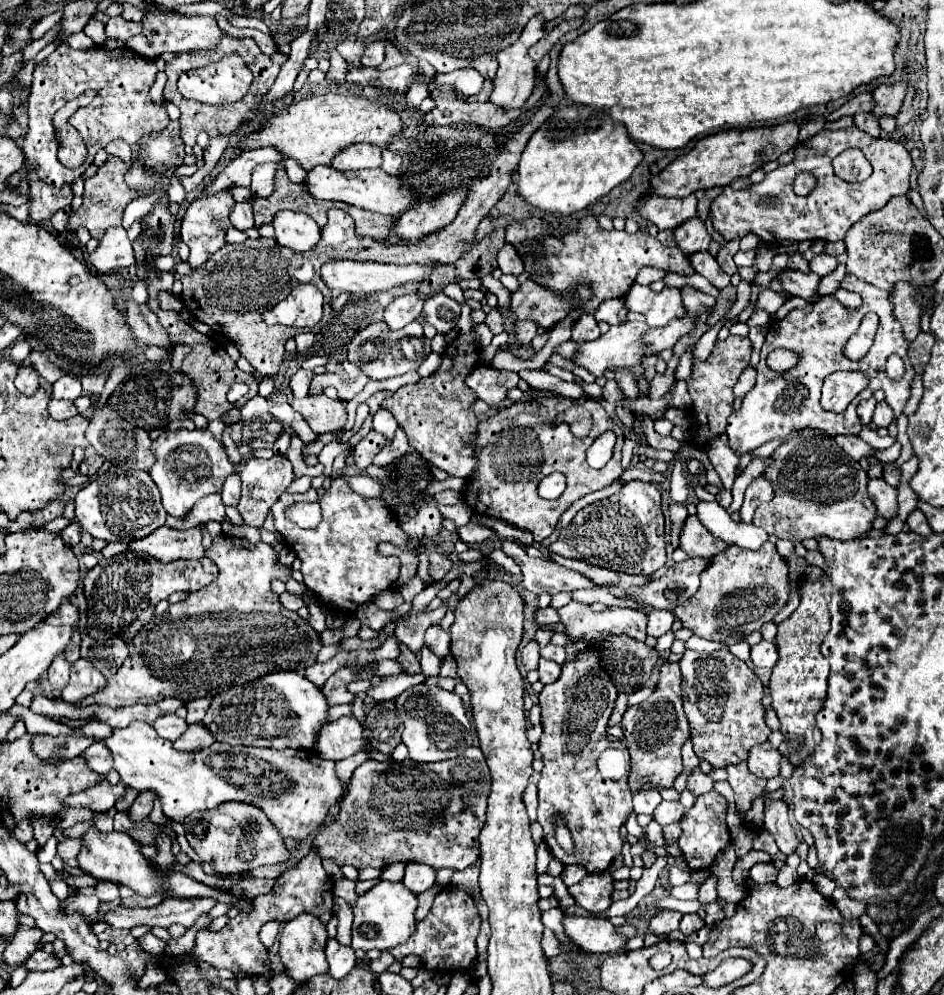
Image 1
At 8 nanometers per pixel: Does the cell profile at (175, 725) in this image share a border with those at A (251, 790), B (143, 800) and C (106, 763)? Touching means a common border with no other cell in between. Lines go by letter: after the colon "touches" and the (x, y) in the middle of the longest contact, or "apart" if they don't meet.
A: touches (159, 734)
B: apart
C: apart

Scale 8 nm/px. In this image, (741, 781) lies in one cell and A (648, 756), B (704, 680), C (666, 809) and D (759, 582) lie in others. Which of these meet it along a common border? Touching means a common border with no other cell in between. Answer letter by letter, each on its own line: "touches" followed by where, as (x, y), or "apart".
A: apart
B: touches (735, 763)
C: apart
D: apart

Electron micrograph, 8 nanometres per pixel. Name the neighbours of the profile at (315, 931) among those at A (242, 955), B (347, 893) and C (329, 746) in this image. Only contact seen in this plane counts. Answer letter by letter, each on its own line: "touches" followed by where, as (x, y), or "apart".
A: touches (308, 912)
B: apart
C: apart

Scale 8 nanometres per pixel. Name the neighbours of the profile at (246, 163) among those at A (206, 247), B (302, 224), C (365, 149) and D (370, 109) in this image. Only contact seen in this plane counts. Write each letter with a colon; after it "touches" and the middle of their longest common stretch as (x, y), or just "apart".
A: touches (215, 191)
B: apart
C: apart
D: touches (265, 146)

